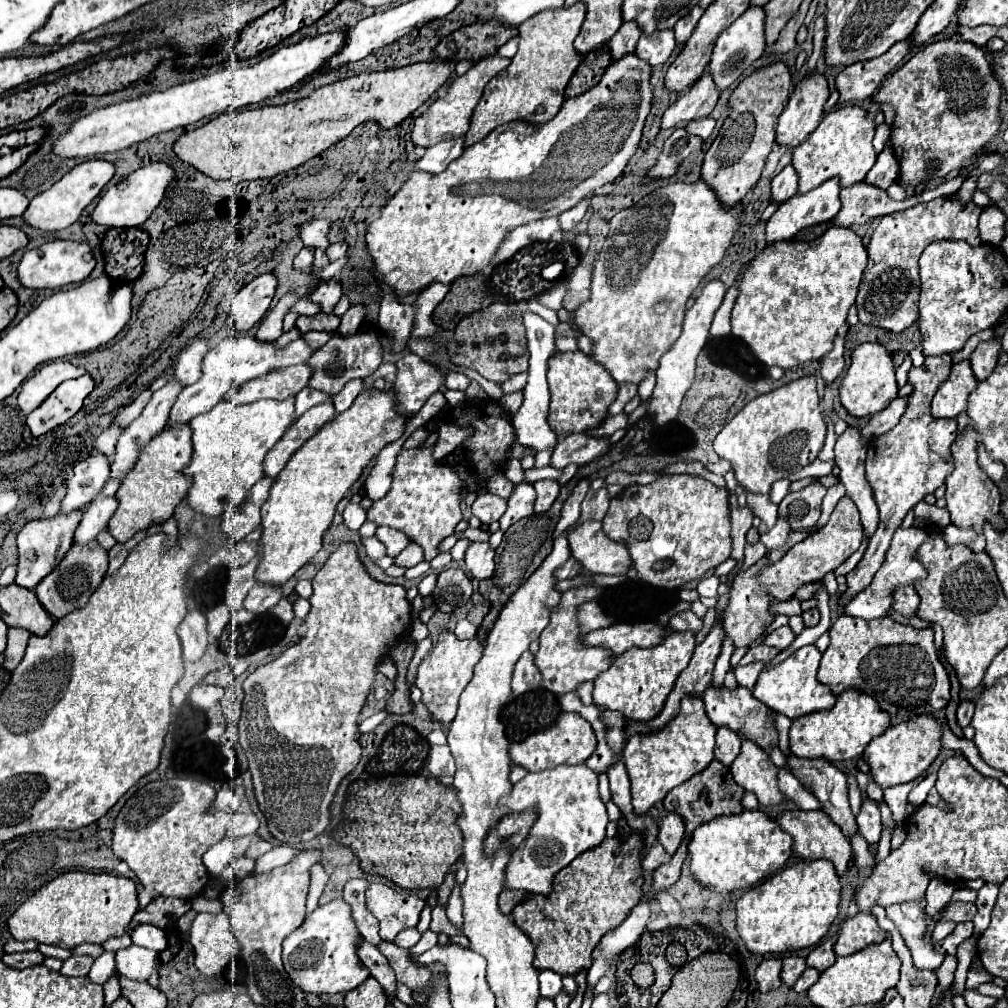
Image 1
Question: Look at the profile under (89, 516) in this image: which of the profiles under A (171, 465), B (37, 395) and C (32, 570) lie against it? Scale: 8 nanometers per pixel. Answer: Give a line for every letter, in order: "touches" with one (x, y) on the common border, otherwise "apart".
A: touches (115, 510)
B: apart
C: touches (78, 525)

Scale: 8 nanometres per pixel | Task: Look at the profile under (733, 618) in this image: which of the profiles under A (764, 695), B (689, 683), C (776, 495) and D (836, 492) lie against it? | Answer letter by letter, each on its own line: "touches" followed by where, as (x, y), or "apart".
A: apart
B: touches (724, 624)
C: apart
D: touches (830, 515)

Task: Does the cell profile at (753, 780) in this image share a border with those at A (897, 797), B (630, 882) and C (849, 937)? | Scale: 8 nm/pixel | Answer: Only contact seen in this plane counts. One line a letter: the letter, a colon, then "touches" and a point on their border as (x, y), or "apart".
A: apart
B: apart
C: apart

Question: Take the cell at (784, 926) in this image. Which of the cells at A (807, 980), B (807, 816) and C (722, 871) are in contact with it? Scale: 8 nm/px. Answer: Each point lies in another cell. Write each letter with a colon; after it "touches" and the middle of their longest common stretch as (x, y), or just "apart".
A: apart
B: touches (823, 859)
C: touches (767, 878)

